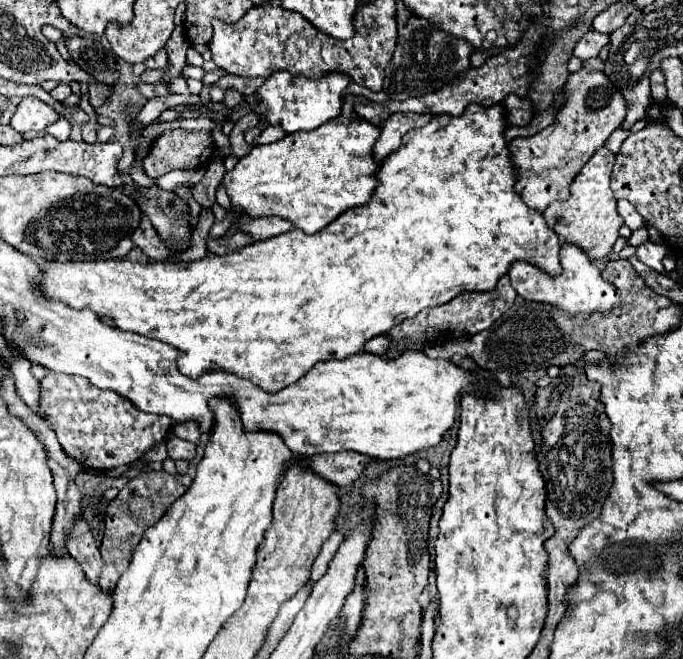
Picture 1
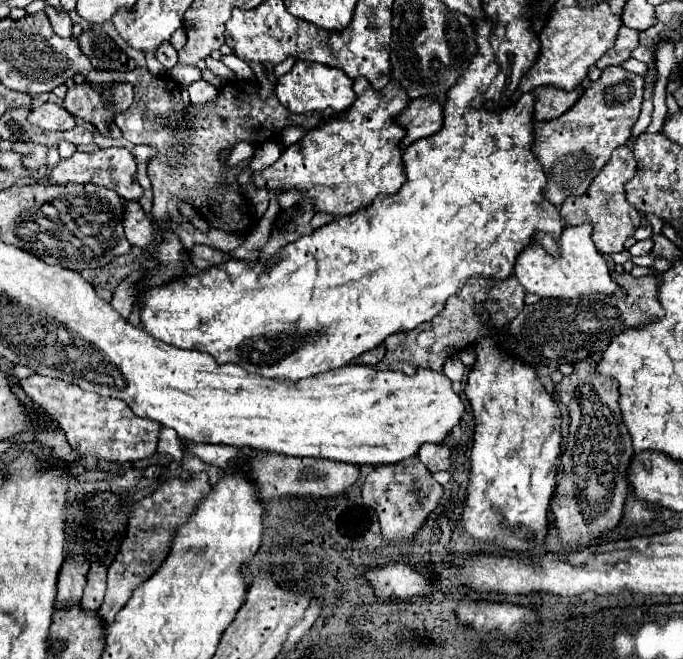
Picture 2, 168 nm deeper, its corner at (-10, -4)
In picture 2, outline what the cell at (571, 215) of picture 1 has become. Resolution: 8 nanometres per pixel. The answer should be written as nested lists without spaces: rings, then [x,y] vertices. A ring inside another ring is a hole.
[[[624,144],[614,150],[614,156],[604,164],[604,168],[598,172],[598,176],[592,180],[588,190],[582,196],[570,196],[560,206],[560,216],[568,226],[578,224],[592,224],[592,240],[596,244],[596,250],[600,254],[614,254],[624,250],[626,238],[630,238],[636,228],[640,226],[640,212],[636,212],[624,198],[624,184],[636,174],[636,160],[632,156],[632,150]]]

